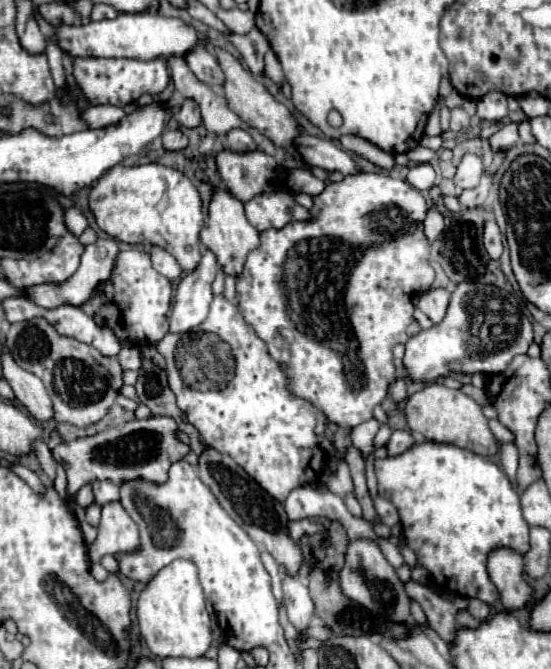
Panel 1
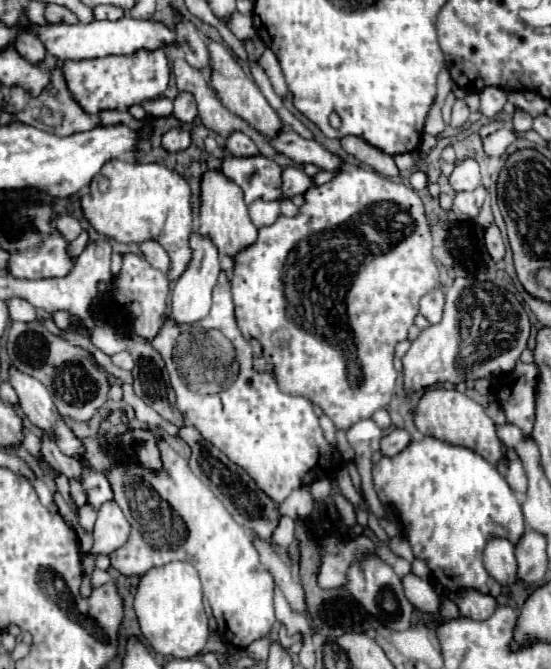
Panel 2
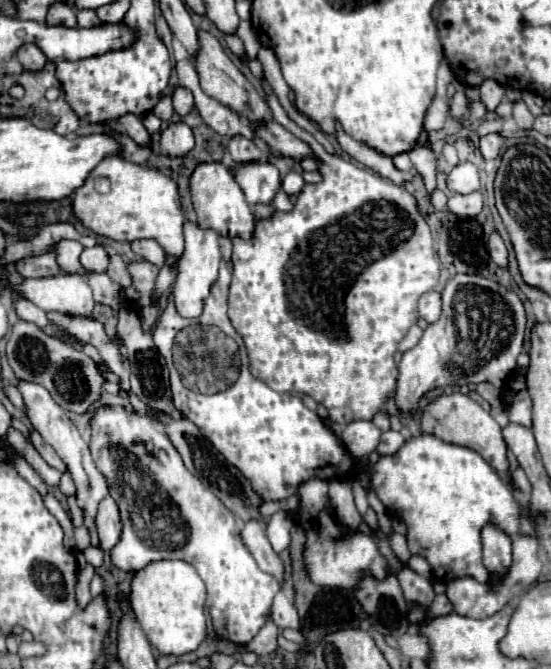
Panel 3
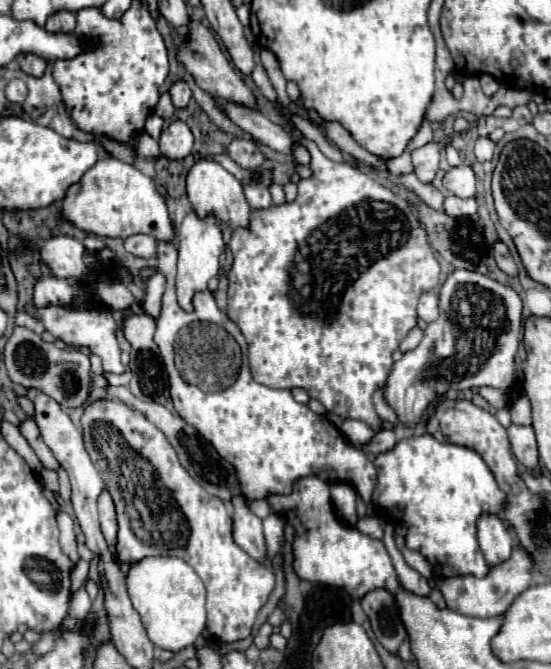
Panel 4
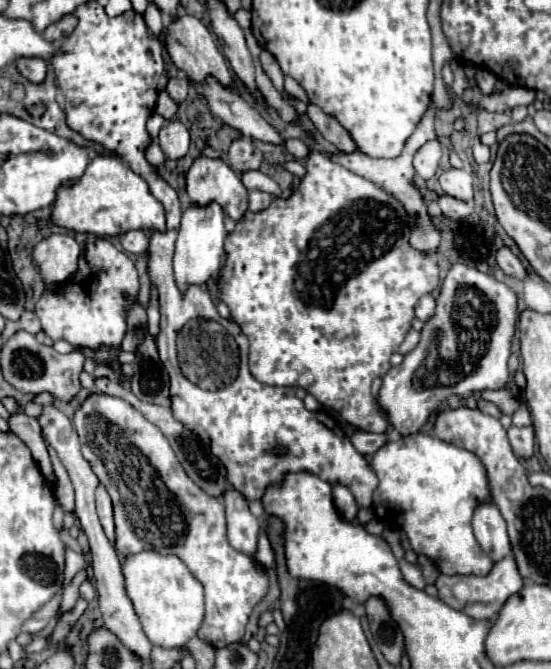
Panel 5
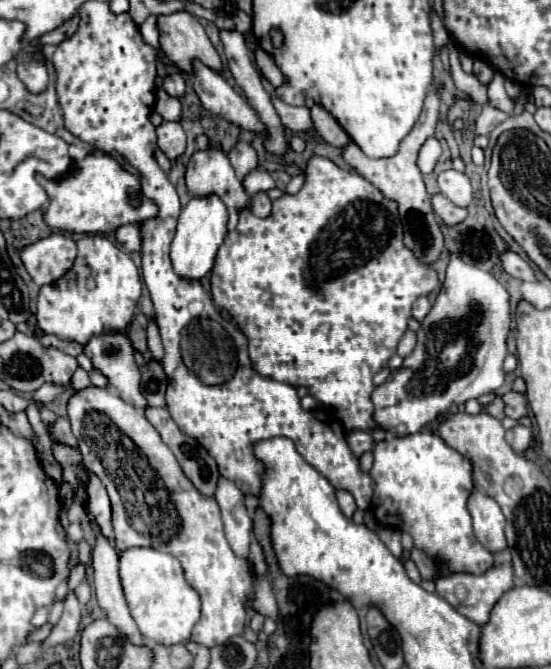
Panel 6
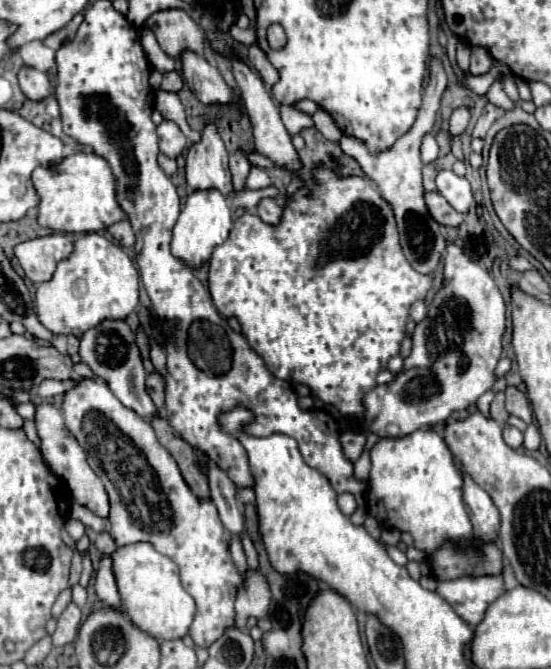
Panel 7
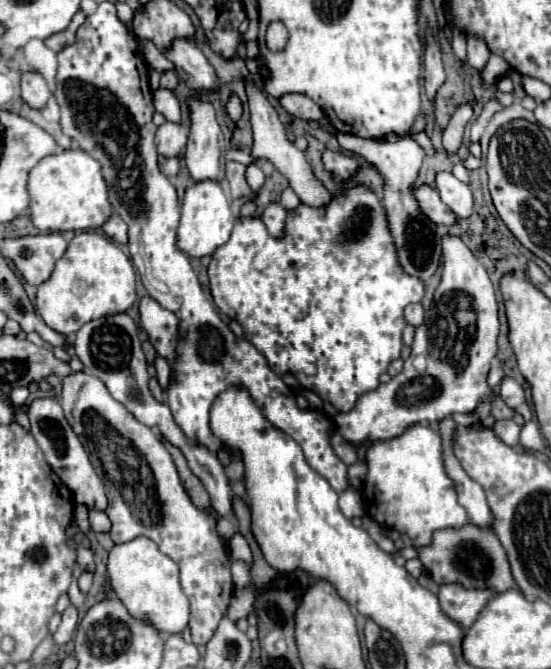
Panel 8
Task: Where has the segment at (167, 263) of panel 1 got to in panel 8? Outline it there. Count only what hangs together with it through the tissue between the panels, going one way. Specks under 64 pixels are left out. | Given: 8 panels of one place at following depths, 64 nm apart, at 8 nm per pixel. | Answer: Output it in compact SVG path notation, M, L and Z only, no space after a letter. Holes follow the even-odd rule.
M112 214L104 224L102 224L102 230L104 230L104 234L108 236L108 238L112 238L114 242L118 242L118 244L126 244L128 242L128 238L126 238L126 224L124 224L124 220L118 216L118 214Z

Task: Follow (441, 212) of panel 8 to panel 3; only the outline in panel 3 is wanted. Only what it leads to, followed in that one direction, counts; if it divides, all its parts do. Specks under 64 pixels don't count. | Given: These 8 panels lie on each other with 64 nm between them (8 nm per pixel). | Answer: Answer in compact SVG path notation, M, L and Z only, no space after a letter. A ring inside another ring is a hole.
M472 192L468 196L454 194L448 200L448 212L454 216L476 216L482 210L482 194Z

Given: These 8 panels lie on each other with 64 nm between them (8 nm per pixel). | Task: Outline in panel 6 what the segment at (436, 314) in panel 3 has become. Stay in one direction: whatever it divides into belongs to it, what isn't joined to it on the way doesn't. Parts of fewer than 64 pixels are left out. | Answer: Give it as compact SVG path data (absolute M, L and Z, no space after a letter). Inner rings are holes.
M422 296L422 298L418 298L418 300L416 300L416 304L412 306L412 316L414 316L418 322L422 322L422 320L424 320L424 316L430 312L430 308L432 308L430 300L428 300L426 296Z

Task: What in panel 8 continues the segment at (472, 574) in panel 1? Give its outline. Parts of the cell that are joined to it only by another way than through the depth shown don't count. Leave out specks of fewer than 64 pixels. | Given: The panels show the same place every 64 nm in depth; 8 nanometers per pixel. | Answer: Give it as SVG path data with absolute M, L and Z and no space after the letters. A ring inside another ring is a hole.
M412 424L408 432L384 442L376 442L366 452L368 474L364 482L364 508L370 518L382 518L384 524L408 534L412 544L426 546L432 540L434 530L460 528L468 522L466 510L458 504L454 484L444 472L442 444L434 428L426 424Z

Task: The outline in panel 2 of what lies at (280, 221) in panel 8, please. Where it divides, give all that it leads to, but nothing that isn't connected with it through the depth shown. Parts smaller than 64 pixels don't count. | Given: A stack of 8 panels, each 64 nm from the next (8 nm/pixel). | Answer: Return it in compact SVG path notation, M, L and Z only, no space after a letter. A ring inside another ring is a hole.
M266 156L226 158L222 172L244 190L246 204L254 200L276 200L282 196L282 168Z

